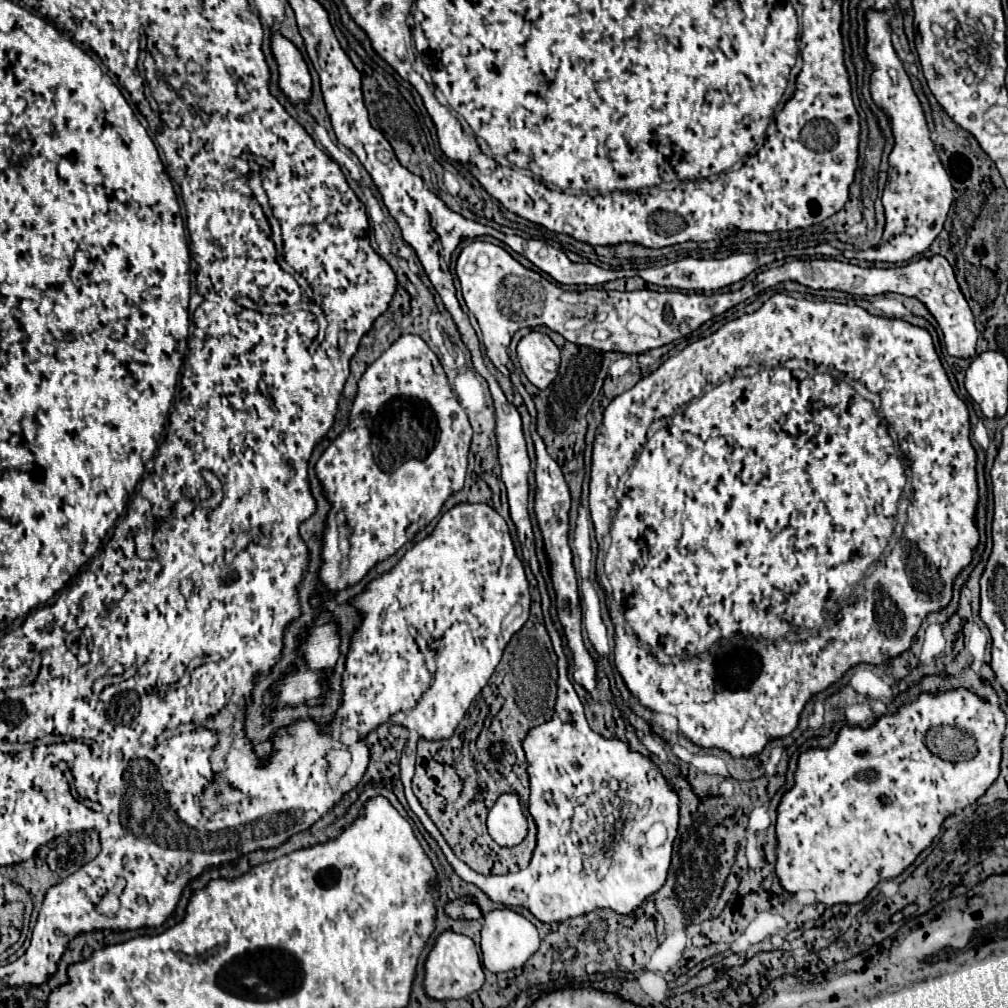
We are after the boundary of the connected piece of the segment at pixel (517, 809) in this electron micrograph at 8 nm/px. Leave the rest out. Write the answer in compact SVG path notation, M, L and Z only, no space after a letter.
M503 794L491 808L487 816L487 830L489 836L505 848L519 846L529 828L527 828L527 818L523 814L523 806L519 796L515 794Z

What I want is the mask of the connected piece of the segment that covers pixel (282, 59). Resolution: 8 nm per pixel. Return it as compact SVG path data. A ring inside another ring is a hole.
M273 32L273 54L279 62L279 86L293 104L307 102L311 94L311 76L299 50L283 36Z

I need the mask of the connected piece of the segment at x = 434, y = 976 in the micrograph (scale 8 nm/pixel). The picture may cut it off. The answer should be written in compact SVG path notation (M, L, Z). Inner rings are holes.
M449 930L439 934L435 946L431 948L425 960L425 980L423 980L425 994L433 1000L459 1000L477 992L483 986L483 982L485 982L485 974L475 942L465 938L463 934ZM451 954L457 954L457 962L451 960Z

